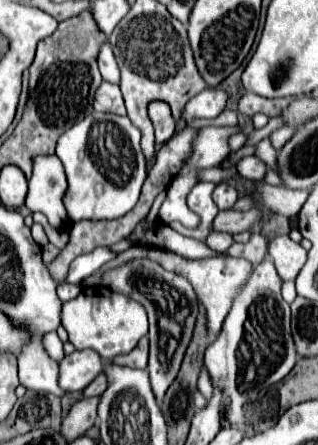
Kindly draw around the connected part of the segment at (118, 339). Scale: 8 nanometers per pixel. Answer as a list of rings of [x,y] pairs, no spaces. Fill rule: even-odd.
[[[103,285],[85,287],[79,297],[63,303],[61,307],[61,325],[65,327],[69,341],[75,349],[93,349],[105,361],[111,361],[115,355],[129,353],[137,341],[147,335],[147,313],[145,307],[131,297],[113,293]]]

